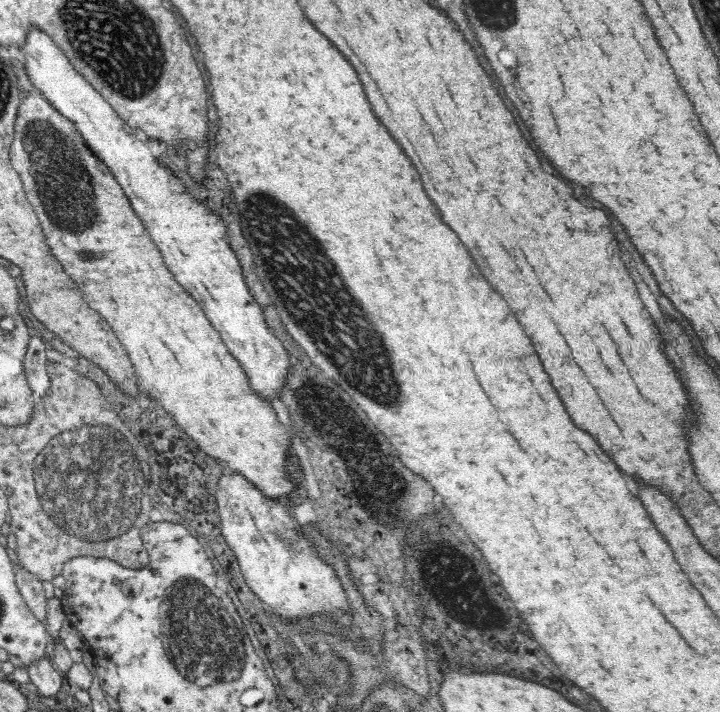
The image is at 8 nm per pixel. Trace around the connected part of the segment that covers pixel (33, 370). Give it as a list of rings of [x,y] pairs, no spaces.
[[[30,336],[23,358],[25,377],[36,398],[49,389],[50,379],[47,373],[46,346],[48,342],[36,336]]]

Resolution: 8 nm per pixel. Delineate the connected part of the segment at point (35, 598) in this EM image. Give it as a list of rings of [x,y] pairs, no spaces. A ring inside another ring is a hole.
[[[22,564],[14,565],[16,584],[25,600],[25,603],[38,621],[47,622],[47,599],[42,581],[28,572]]]

